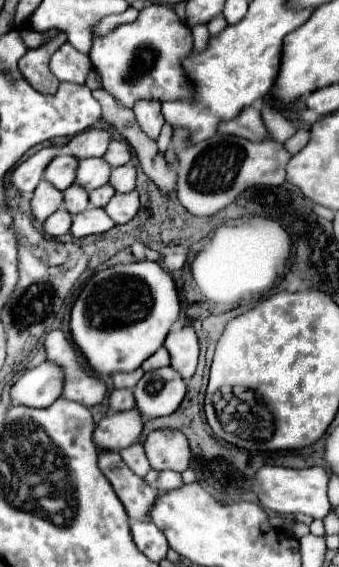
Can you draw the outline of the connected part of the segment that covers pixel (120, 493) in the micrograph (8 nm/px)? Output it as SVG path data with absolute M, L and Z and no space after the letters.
M99 451L99 469L113 485L117 497L121 499L127 515L131 519L149 519L149 511L159 495L145 479L137 477L121 459L119 453Z

